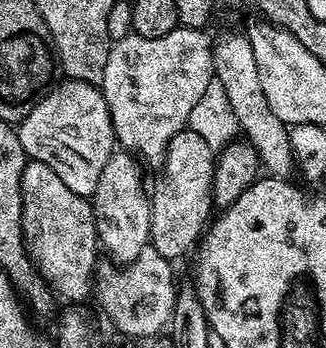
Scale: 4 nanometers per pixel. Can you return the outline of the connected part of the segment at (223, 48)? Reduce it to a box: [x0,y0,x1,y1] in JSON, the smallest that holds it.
[212,32,295,179]

